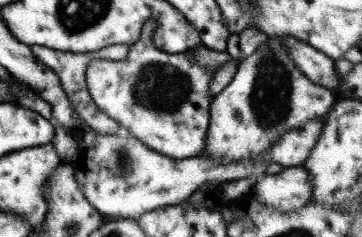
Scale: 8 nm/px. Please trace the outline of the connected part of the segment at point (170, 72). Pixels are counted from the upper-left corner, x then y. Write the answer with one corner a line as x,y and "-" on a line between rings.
158,19
146,21
140,39
129,45
128,56
123,61
90,61
86,69
87,89
96,106
118,121
122,127
121,132
138,138
149,148
175,160
193,158
200,155
206,147
206,131
210,122
209,109
212,100
210,81
217,71
211,72
211,69
200,66
189,53
172,54
158,49
152,41
152,34
158,27

